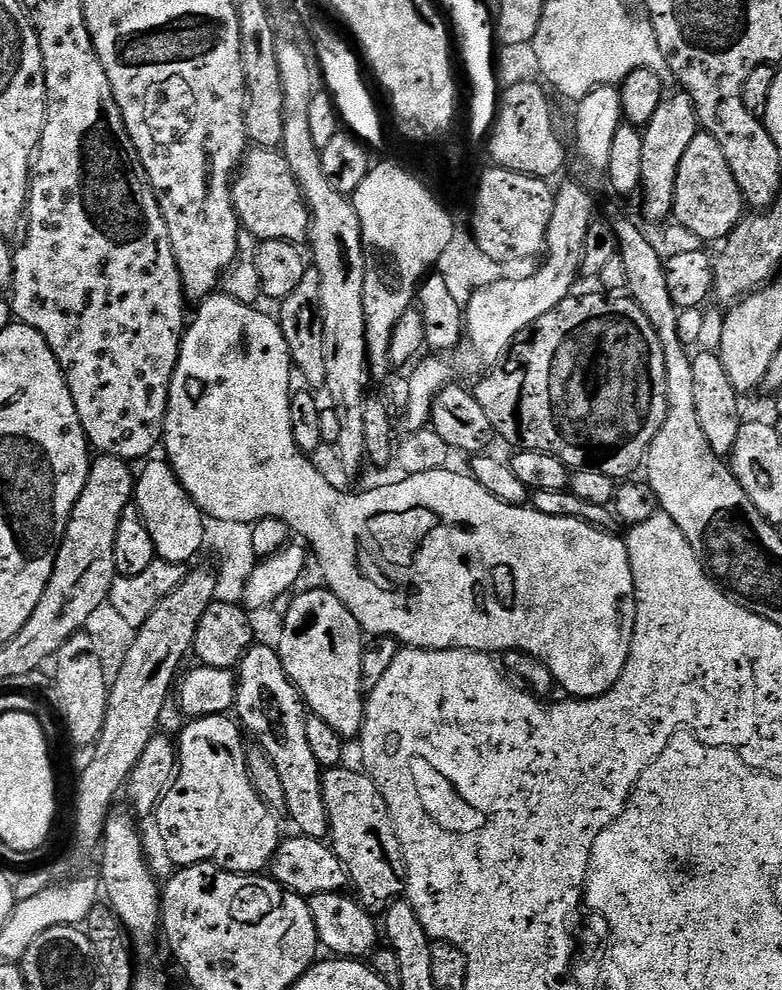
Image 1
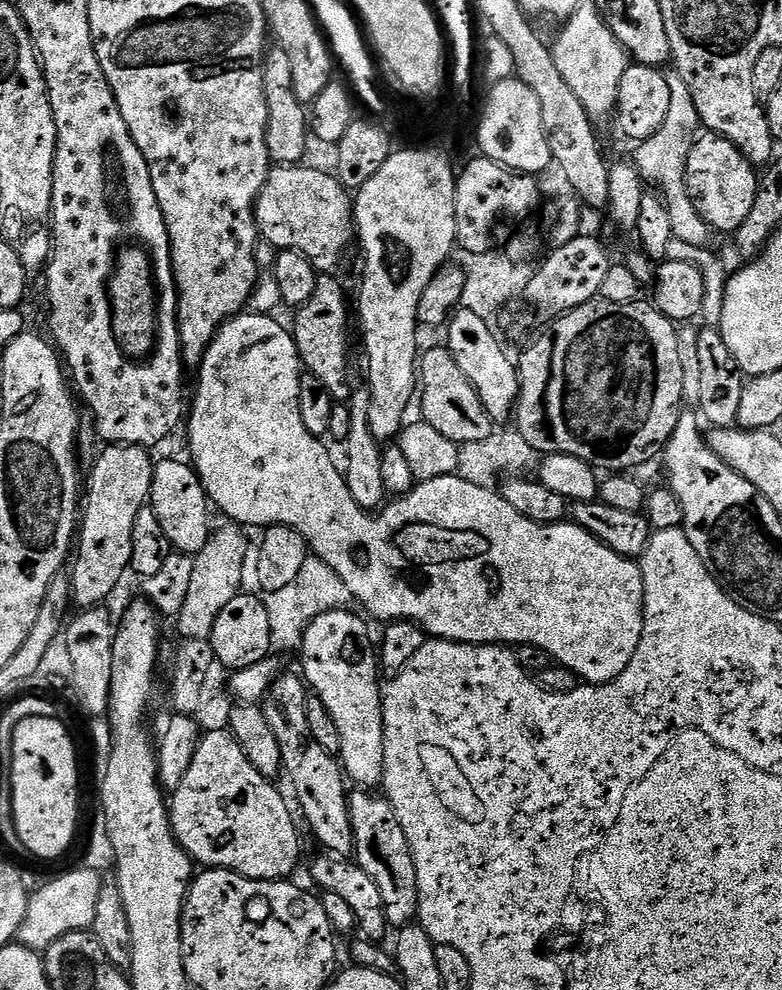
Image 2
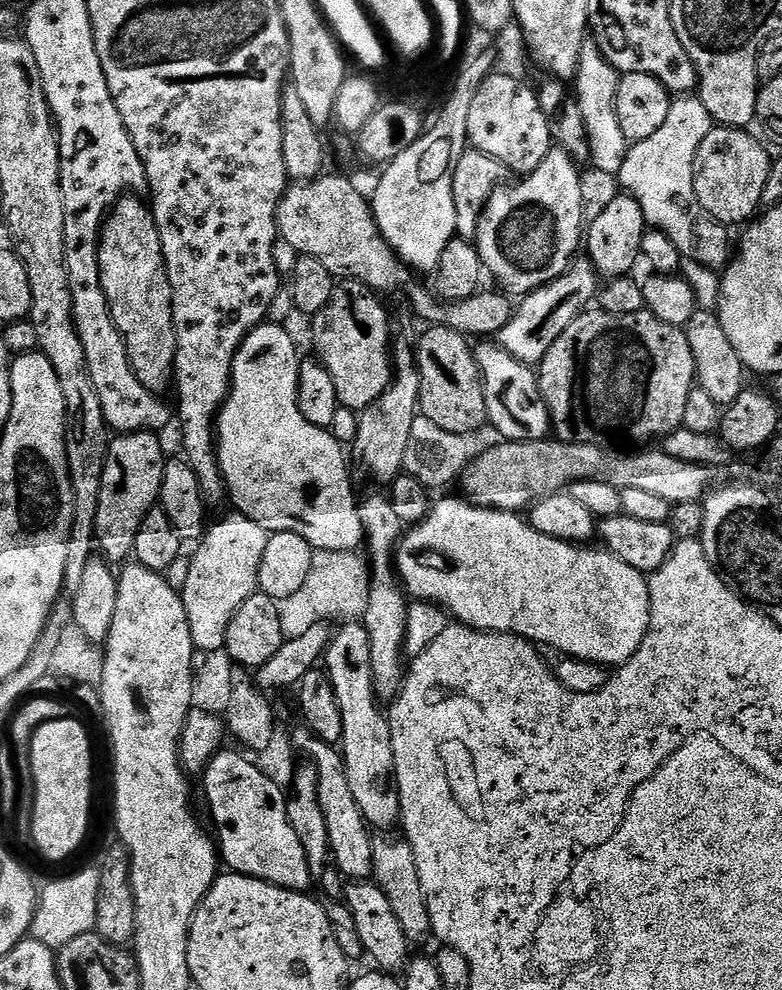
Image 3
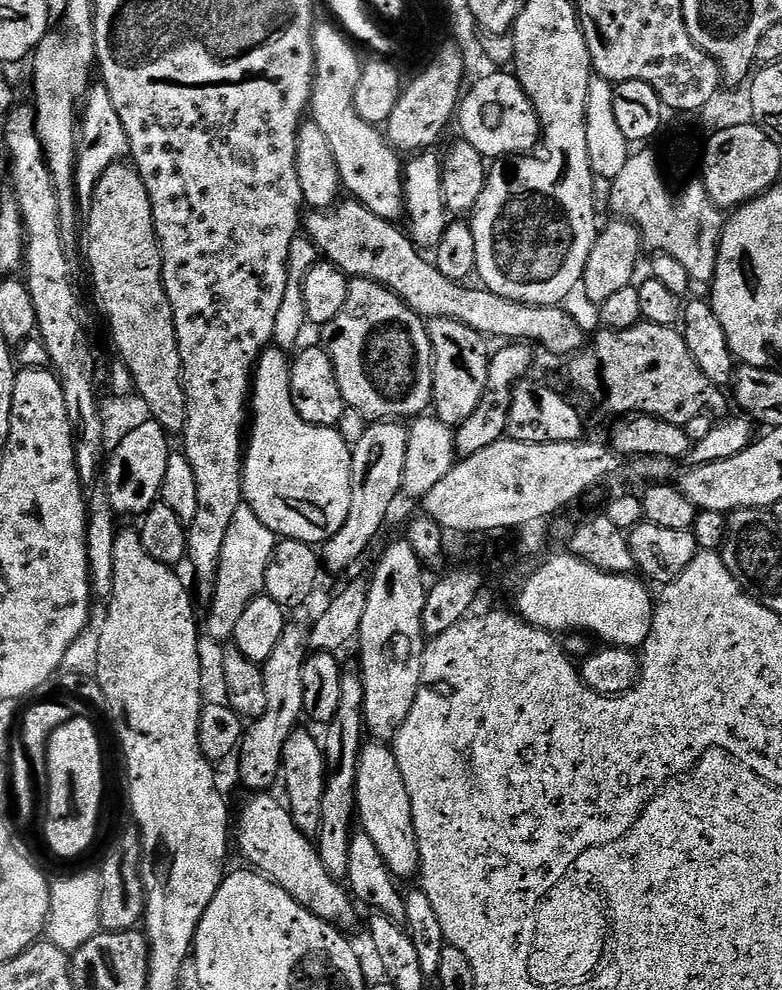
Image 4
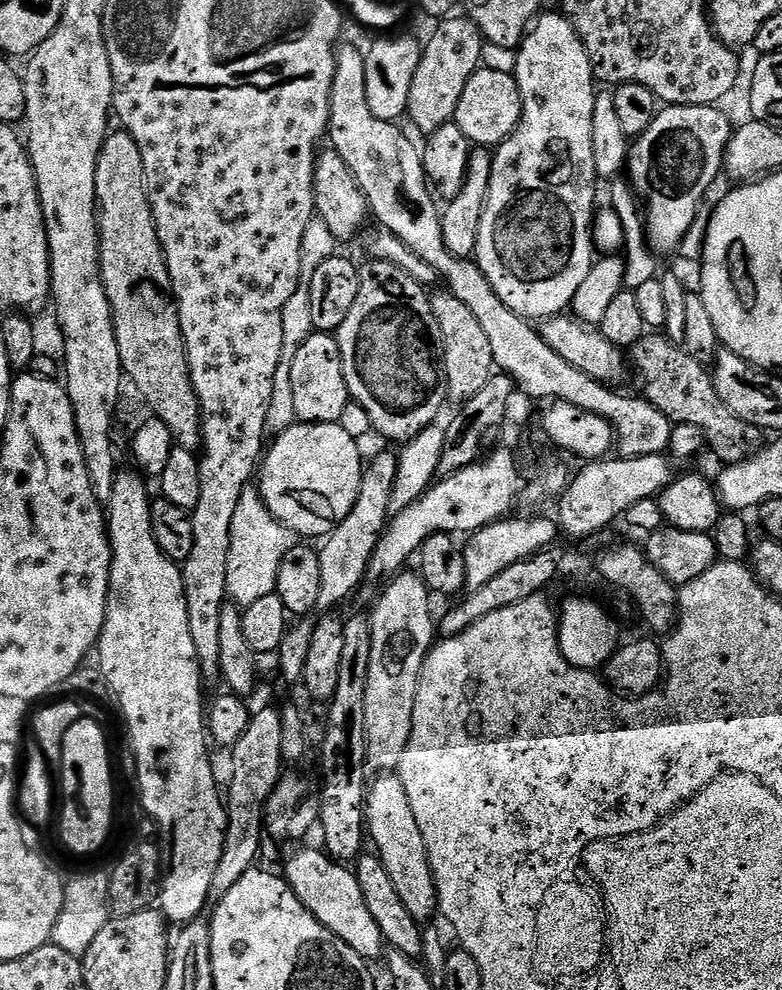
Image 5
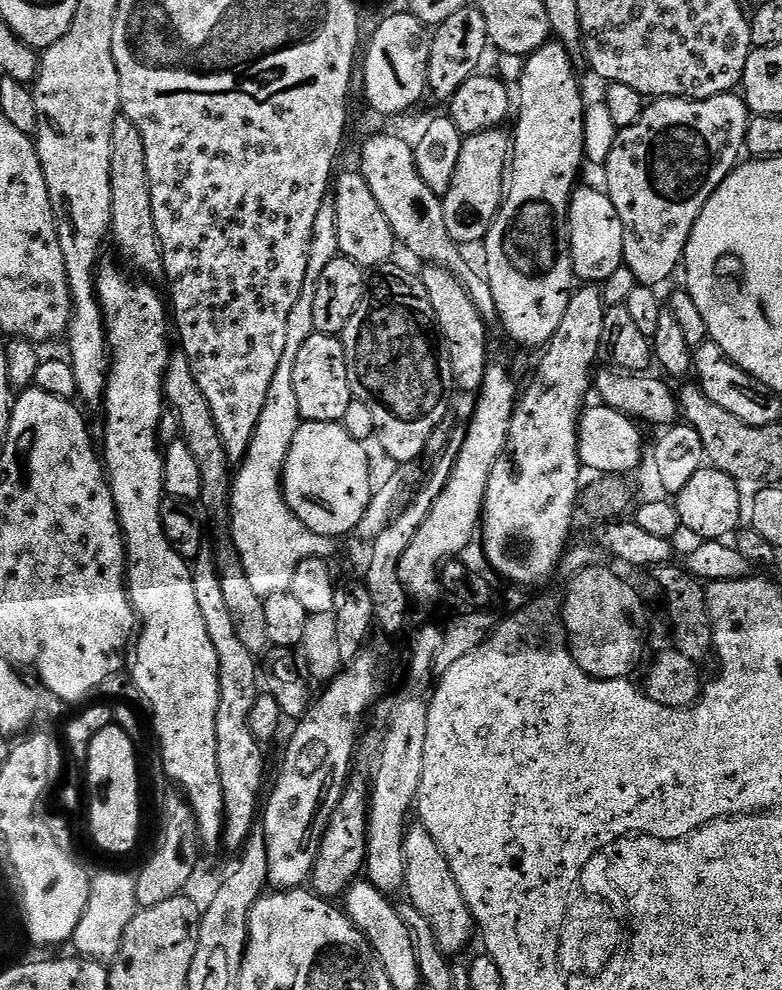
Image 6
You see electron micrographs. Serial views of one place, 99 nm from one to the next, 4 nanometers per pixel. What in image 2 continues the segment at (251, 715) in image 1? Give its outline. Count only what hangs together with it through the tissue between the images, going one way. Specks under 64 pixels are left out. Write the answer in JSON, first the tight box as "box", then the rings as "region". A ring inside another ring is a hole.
{"box":[262,674,353,858],"region":[[[281,674],[273,682],[270,690],[264,695],[262,707],[264,717],[278,738],[278,746],[282,750],[282,772],[292,783],[292,792],[300,803],[300,812],[308,823],[310,831],[316,835],[325,853],[337,858],[348,858],[353,855],[351,818],[348,814],[349,791],[344,790],[346,777],[337,757],[330,755],[318,742],[314,742],[314,734],[310,734],[310,722],[306,722],[306,706],[310,692],[299,675]]]}

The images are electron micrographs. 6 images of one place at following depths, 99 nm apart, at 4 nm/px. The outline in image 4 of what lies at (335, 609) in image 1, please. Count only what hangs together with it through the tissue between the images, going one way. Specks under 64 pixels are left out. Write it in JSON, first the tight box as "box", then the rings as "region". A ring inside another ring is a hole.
{"box":[356,742,420,877],"region":[[[368,742],[361,747],[360,757],[356,759],[356,815],[359,827],[370,834],[393,877],[415,877],[419,873],[420,855],[410,794],[406,794],[406,782],[402,782],[396,753],[387,743]]]}

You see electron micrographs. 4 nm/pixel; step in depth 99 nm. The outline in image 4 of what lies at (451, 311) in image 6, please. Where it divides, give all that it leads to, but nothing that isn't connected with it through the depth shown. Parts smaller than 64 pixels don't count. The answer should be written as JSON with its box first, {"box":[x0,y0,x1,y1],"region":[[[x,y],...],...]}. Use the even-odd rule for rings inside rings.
{"box":[427,318,489,426],"region":[[[431,318],[427,321],[432,347],[432,369],[434,370],[434,390],[432,404],[434,415],[449,426],[460,425],[474,413],[486,390],[489,341],[478,330],[470,330],[454,318]]]}

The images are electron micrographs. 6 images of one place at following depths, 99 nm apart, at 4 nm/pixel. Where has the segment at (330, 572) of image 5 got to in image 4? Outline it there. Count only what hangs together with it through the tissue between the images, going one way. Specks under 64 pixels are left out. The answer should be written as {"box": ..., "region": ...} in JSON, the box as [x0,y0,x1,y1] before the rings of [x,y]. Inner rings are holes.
{"box":[322,421,408,571],"region":[[[399,421],[369,423],[362,438],[352,446],[350,511],[338,534],[322,546],[322,562],[327,571],[348,569],[367,550],[383,528],[396,496],[401,495],[408,441],[408,428],[402,425]]]}

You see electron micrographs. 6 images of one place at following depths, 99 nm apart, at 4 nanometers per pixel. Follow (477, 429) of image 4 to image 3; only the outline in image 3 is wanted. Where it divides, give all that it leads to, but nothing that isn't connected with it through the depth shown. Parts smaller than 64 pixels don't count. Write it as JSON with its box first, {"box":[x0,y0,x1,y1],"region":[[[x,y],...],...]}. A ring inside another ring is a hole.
{"box":[495,258,601,366],"region":[[[587,258],[573,260],[571,266],[561,276],[527,293],[521,299],[524,301],[515,305],[510,322],[506,322],[506,326],[502,326],[502,330],[496,333],[495,343],[518,362],[529,366],[539,365],[550,346],[562,334],[562,330],[566,330],[566,326],[570,326],[570,322],[574,322],[574,318],[578,318],[581,312],[591,305],[588,304],[591,300],[593,303],[597,299],[601,284],[601,277],[591,260]]]}

